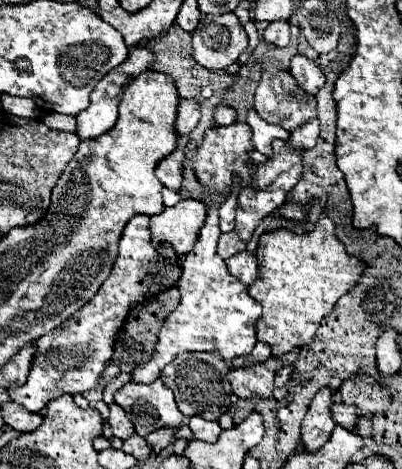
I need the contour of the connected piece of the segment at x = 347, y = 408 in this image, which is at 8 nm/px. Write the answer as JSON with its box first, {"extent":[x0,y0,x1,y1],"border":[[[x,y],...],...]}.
{"extent":[332,401,360,429],"border":[[[336,401],[332,405],[332,413],[334,413],[334,421],[342,427],[348,427],[348,429],[354,429],[360,421],[360,415],[356,413],[358,407],[356,405],[344,405],[342,401]]]}

